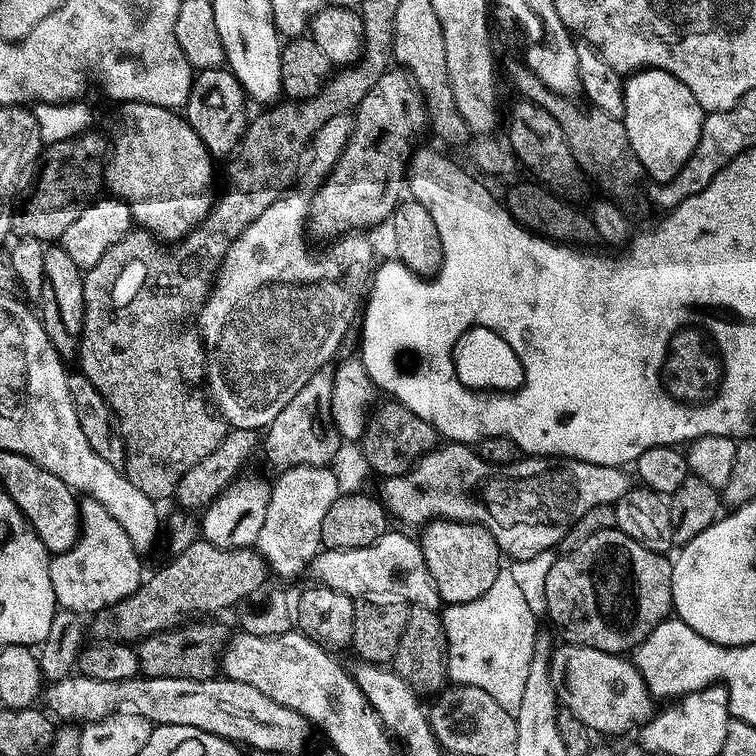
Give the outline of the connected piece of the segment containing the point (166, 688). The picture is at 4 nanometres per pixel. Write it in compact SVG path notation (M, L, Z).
M73 674L66 679L51 681L44 690L45 707L59 719L68 722L91 722L109 716L120 705L130 707L142 714L153 725L188 725L226 736L241 745L249 744L252 748L261 748L264 752L300 752L308 744L308 739L314 733L313 725L307 717L294 708L274 702L262 690L254 690L246 682L236 681L225 676L215 676L210 679L192 679L189 676L135 676L124 680L92 679L81 674Z

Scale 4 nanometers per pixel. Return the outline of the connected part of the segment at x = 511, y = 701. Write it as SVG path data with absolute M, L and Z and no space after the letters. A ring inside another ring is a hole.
M502 570L480 598L449 604L442 615L448 643L448 680L452 684L469 684L478 690L486 690L498 706L516 713L522 703L526 674L530 672L530 662L536 651L538 629L532 604L515 574Z

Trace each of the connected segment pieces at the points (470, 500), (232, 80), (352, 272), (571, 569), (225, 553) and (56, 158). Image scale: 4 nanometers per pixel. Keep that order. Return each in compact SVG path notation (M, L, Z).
M444 442L432 449L432 451L425 453L420 457L415 464L411 465L405 472L399 472L397 476L387 477L384 483L384 496L382 495L382 503L393 517L396 516L400 520L405 520L408 524L416 524L415 526L423 526L433 518L441 520L464 520L467 524L480 524L492 535L498 542L501 553L505 557L513 556L516 560L532 560L539 552L544 552L547 548L555 546L559 540L565 539L566 533L570 525L582 514L586 514L586 510L593 508L595 504L611 504L615 505L623 492L628 491L630 481L623 467L613 466L609 463L591 464L585 460L578 460L575 456L530 456L525 455L523 458L517 458L514 462L509 464L495 464L494 462L486 462L479 454L477 454L475 447L458 444L455 442Z
M227 67L202 69L192 78L192 89L186 105L186 119L189 126L198 134L198 138L202 138L209 152L217 157L224 156L227 152L235 153L240 147L240 141L244 139L244 129L248 127L250 119L247 103L249 104L249 101L239 78Z
M292 190L287 194L281 195L280 199L275 200L275 202L268 206L250 226L246 226L246 230L242 230L236 235L234 242L226 250L224 261L220 263L212 291L209 292L208 299L204 301L198 312L198 317L200 316L198 331L204 341L204 351L207 359L211 363L213 360L216 363L217 370L220 371L220 384L213 386L212 396L210 392L210 400L214 405L215 411L223 416L232 428L267 429L272 420L278 418L278 414L282 414L282 409L286 406L286 402L290 402L290 398L294 398L294 394L298 394L298 390L302 390L302 386L306 386L306 382L310 382L310 378L315 372L321 371L327 365L324 363L335 354L340 343L343 342L344 335L348 332L348 323L351 322L355 312L357 315L358 304L356 308L356 302L359 298L361 301L362 293L365 291L366 285L371 281L374 271L372 244L364 237L367 235L345 234L333 239L325 247L329 247L325 252L311 252L308 249L309 237L306 235L306 225L310 211L310 200L307 195L303 196L303 194L305 195L303 191L300 191L301 193L296 191Z
M617 527L598 530L567 550L565 556L558 557L549 566L544 576L544 604L548 607L548 616L560 627L564 635L561 637L567 643L624 654L641 644L673 611L672 560L665 553L642 546L642 542L630 538Z
M197 538L190 546L186 546L186 550L175 553L171 558L173 560L169 564L162 565L149 580L147 577L129 596L122 598L116 604L111 604L108 608L103 608L91 617L90 632L91 635L93 632L96 640L139 642L151 632L160 632L163 628L173 627L177 622L188 618L183 618L183 616L188 616L191 612L220 612L223 608L230 607L231 604L239 605L253 593L261 591L265 585L263 583L270 576L264 557L252 546L223 548L206 539Z
M87 130L74 137L54 141L41 151L14 201L12 232L17 237L59 241L66 226L70 226L70 222L82 214L84 207L101 195L100 184L102 188L106 180L106 153L110 148L110 140L94 131Z

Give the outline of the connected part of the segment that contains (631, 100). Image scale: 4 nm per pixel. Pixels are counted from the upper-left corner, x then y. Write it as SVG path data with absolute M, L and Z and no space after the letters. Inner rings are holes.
M641 68L624 80L626 134L641 169L656 184L670 182L686 166L700 141L705 111L674 74L657 68Z

